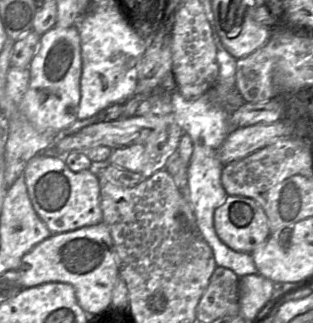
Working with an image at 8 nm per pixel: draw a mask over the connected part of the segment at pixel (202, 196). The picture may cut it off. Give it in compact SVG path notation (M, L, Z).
M174 86L164 89L167 91L168 105L171 113L174 114L175 121L181 127L183 133L188 134L193 142L193 153L188 165L188 183L185 197L192 206L198 230L211 247L217 266L228 268L239 277L257 274L258 270L251 254L234 251L225 245L217 236L213 224L215 209L223 204L228 196L221 183L224 165L218 159L217 151L230 133L233 132L232 112L220 105L213 105L207 98L207 92L195 100L188 100L177 90L174 90Z

